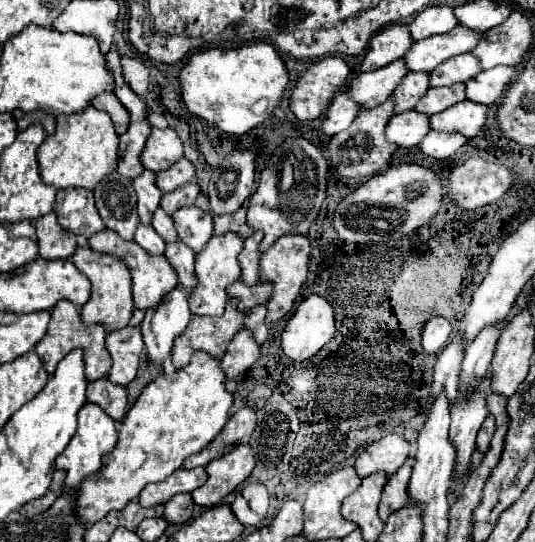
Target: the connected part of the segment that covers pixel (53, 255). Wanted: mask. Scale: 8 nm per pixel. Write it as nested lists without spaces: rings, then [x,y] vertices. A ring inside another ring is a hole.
[[[55,212],[45,214],[35,222],[37,228],[37,244],[39,244],[39,256],[45,260],[57,260],[57,258],[71,258],[77,244],[75,234],[63,230],[57,224]]]

